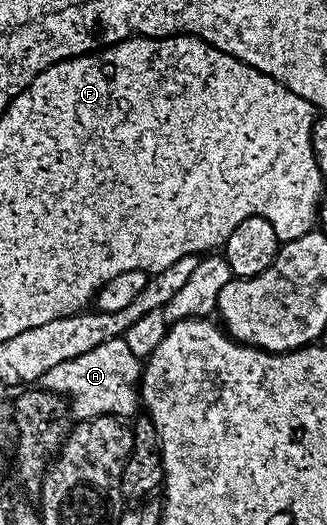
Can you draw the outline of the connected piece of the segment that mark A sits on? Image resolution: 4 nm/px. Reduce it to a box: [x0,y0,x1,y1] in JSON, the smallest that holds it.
[40,336,143,421]

